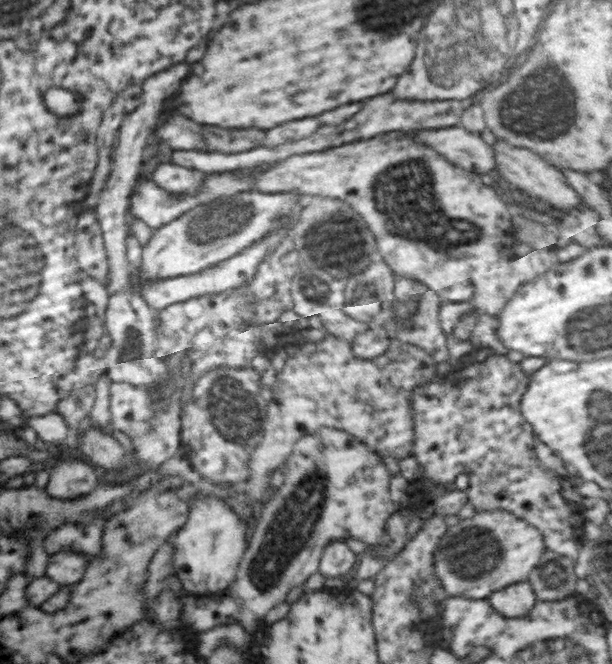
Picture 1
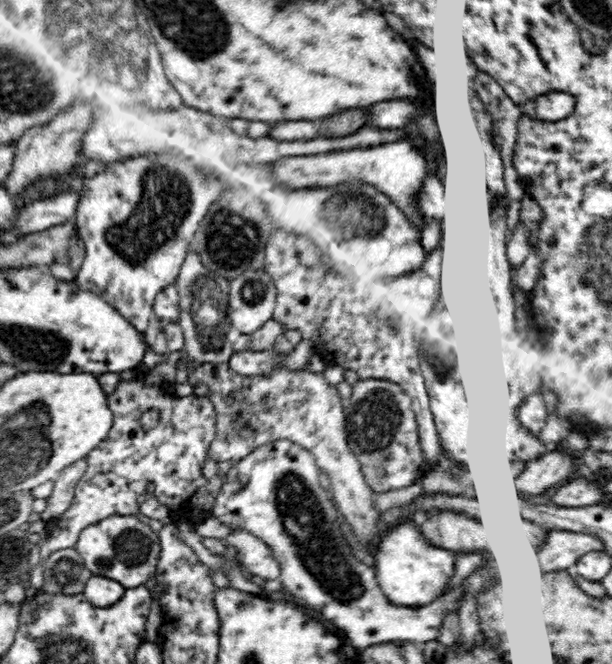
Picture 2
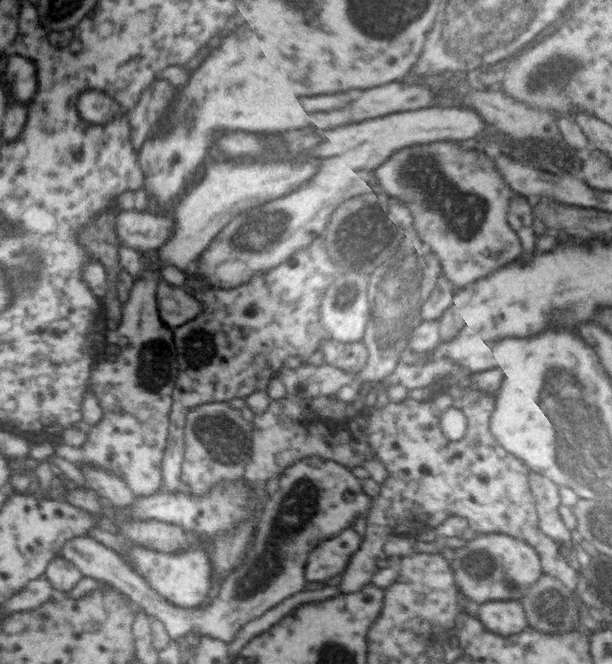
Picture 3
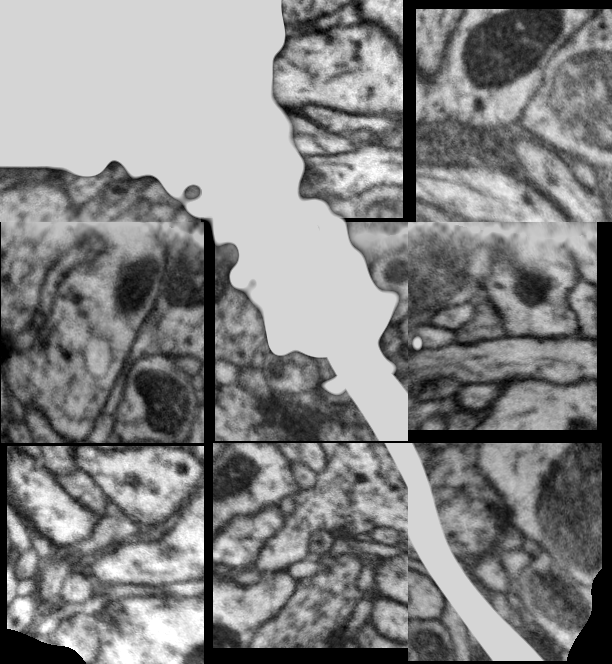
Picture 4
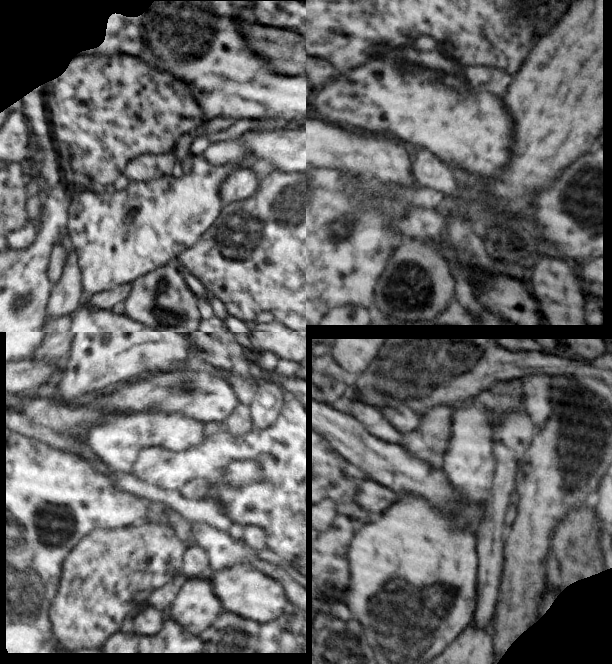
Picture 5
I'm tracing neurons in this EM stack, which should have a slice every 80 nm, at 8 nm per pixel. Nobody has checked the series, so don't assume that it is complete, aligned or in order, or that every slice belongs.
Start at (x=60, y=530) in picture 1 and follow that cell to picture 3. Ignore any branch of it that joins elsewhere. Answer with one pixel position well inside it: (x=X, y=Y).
(x=319, y=496)

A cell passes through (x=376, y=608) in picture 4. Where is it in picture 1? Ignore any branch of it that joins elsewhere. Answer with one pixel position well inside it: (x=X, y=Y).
(x=514, y=601)

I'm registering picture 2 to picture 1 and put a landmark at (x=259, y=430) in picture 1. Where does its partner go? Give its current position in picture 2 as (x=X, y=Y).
(x=350, y=441)

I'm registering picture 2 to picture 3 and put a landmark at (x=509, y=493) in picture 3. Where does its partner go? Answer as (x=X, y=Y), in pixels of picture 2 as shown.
(x=101, y=480)

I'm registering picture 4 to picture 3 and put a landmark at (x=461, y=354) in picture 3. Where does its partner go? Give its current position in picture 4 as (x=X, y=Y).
(x=473, y=366)

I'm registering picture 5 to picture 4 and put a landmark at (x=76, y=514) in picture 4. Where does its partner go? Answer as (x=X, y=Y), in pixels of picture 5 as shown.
(x=37, y=338)

